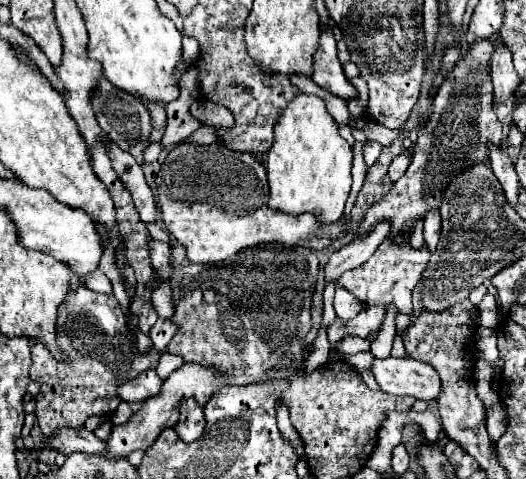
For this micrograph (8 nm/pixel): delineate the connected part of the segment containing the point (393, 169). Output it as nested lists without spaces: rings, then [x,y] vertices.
[[[403,150],[401,154],[397,154],[397,156],[391,160],[387,174],[389,174],[391,178],[401,178],[401,176],[405,174],[409,162],[411,162],[411,152],[409,152],[409,150]]]

